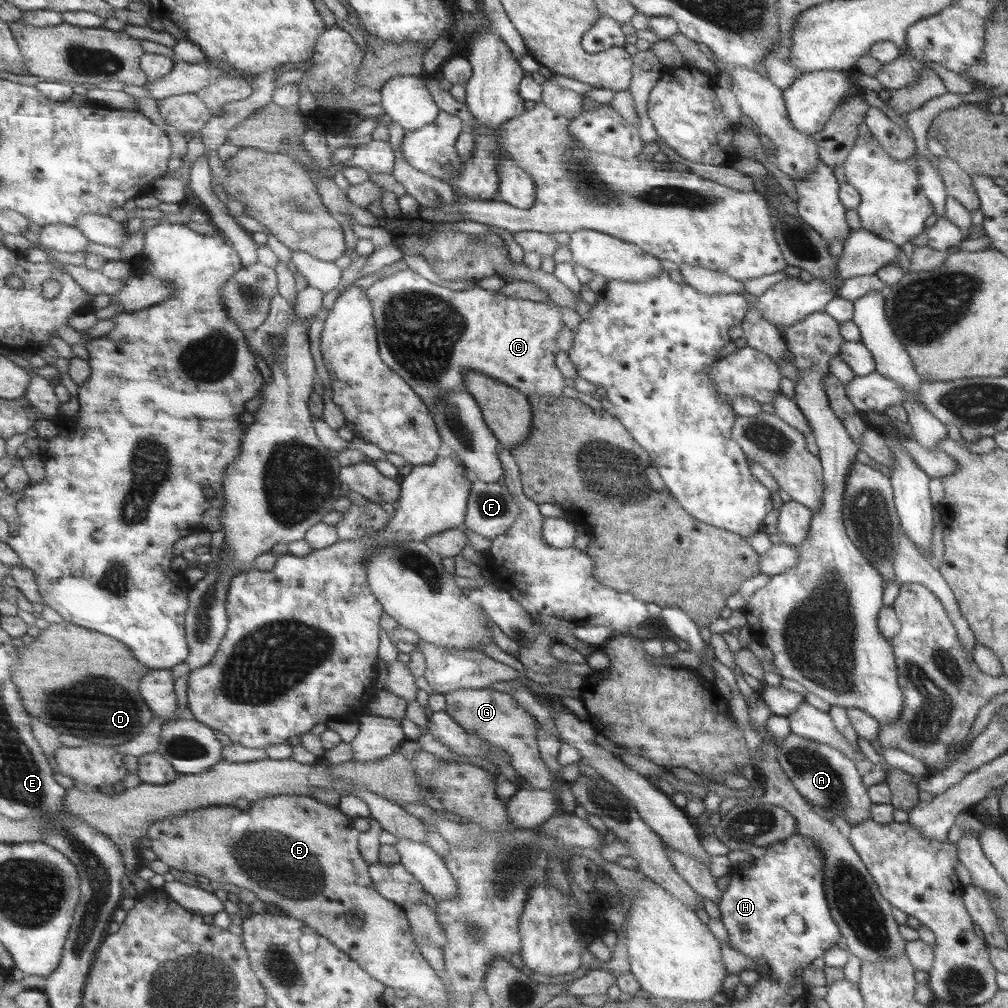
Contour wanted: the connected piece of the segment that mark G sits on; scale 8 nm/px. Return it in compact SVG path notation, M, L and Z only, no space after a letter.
M461 688L461 690L453 690L446 694L447 711L453 715L453 718L459 722L476 740L483 738L495 746L503 747L511 757L513 757L512 766L517 773L527 778L530 786L536 789L549 790L549 788L561 788L563 792L563 802L565 802L565 810L575 812L575 808L579 806L577 795L573 792L571 783L561 783L555 779L555 771L551 771L547 767L547 763L543 761L539 746L539 738L537 737L537 720L533 714L529 714L525 707L517 702L512 693L499 692L489 688Z

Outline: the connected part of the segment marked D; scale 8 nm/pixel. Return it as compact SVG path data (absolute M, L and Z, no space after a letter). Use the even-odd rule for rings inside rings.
M69 621L51 623L41 630L33 642L23 649L21 663L13 666L13 680L19 686L25 708L33 718L47 722L65 735L75 734L75 737L88 742L112 747L133 740L155 717L141 694L141 681L147 673L149 668L133 656L125 642Z

